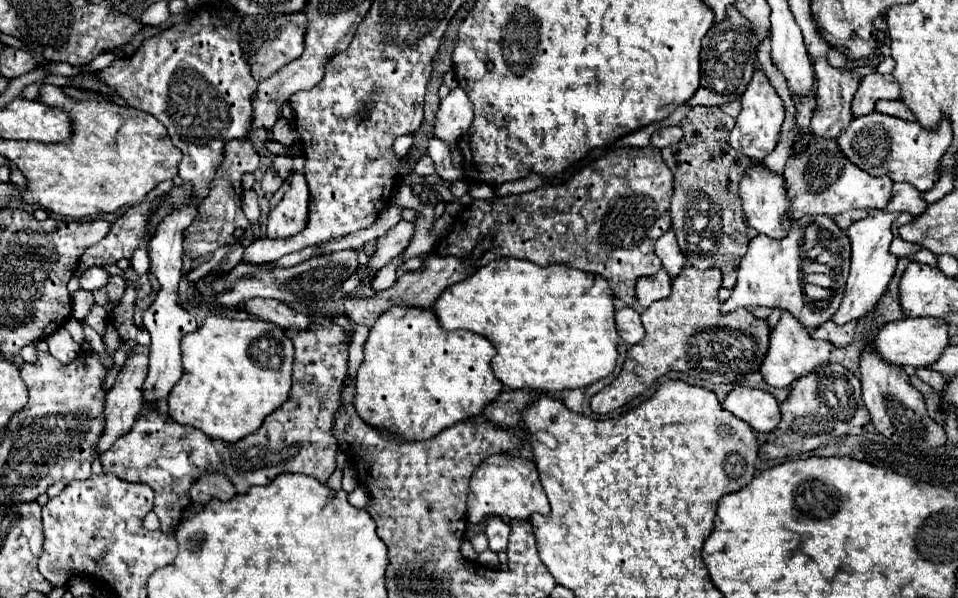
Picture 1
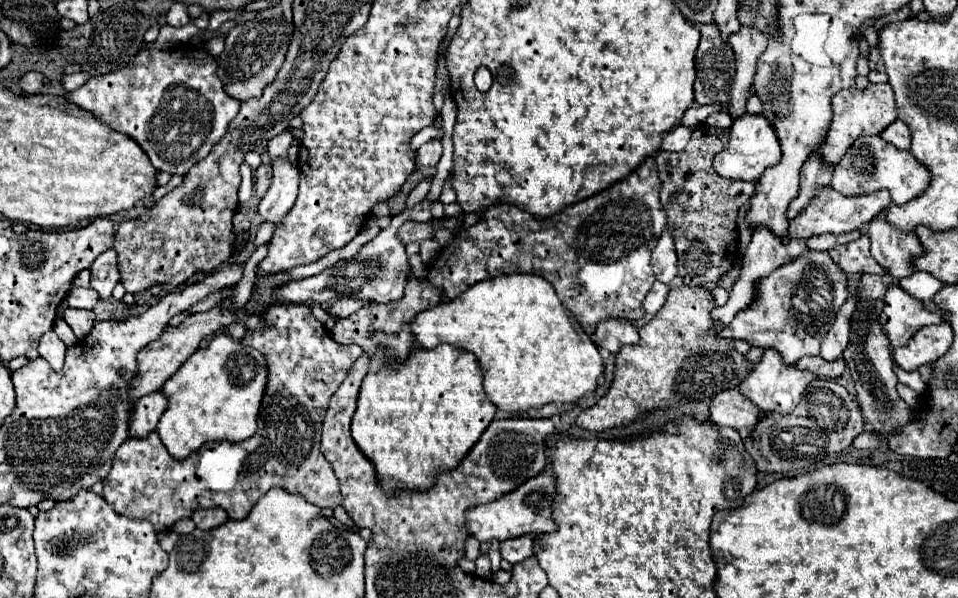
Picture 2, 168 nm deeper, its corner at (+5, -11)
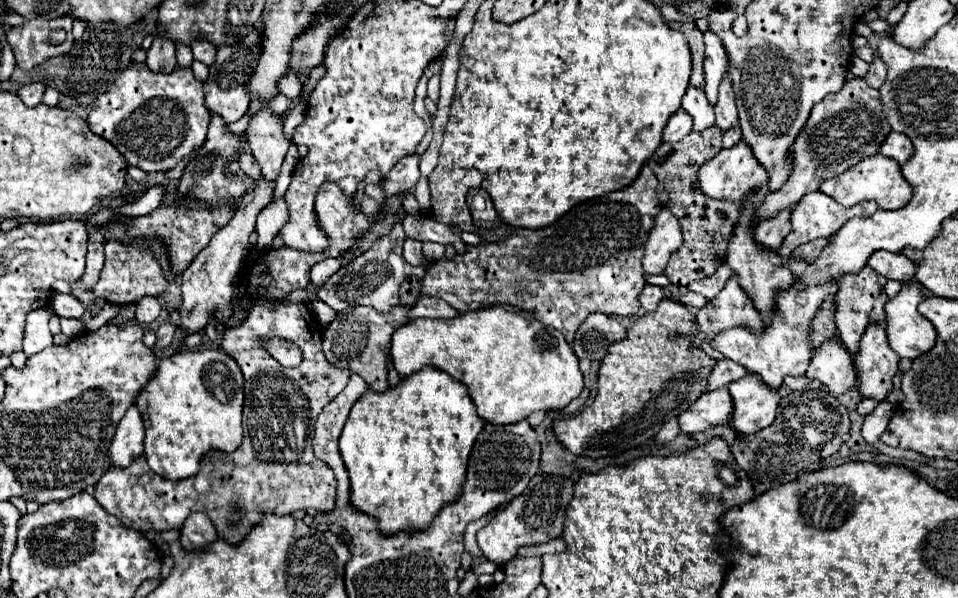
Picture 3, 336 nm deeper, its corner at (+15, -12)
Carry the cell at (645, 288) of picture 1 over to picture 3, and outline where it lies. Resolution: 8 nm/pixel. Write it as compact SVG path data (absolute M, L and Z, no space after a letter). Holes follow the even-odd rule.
M645 284L643 292L641 292L641 296L639 296L639 302L641 302L641 306L643 306L647 312L651 312L653 308L657 308L657 304L659 304L659 300L661 300L663 296L665 296L663 288L653 286L653 284Z

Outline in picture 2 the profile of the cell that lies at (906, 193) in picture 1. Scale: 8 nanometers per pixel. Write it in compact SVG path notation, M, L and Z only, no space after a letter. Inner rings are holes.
M883 219L871 221L869 227L871 237L871 255L873 259L893 277L909 277L915 271L913 259L923 255L923 247L915 233L903 235L897 233Z

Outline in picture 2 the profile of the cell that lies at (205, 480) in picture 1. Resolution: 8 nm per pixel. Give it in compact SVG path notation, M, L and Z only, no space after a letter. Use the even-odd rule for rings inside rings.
M217 507L215 509L199 509L199 511L195 511L195 515L191 519L197 525L197 529L209 531L209 529L223 525L227 521L227 513L223 509L217 509Z

